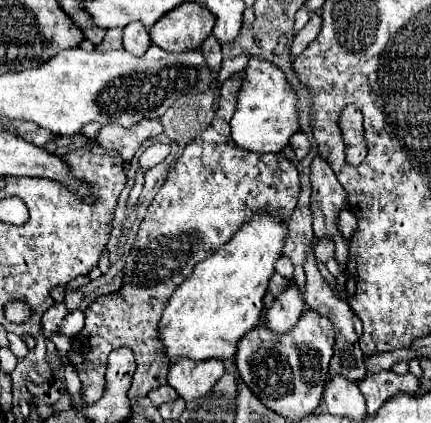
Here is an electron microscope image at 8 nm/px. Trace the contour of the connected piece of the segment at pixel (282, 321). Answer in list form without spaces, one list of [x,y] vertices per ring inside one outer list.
[[[292,283],[292,289],[288,289],[288,293],[282,293],[280,297],[276,297],[274,305],[266,311],[266,327],[276,333],[276,335],[284,335],[288,331],[292,331],[292,327],[298,323],[302,311],[304,311],[306,303],[296,287],[296,283]]]

